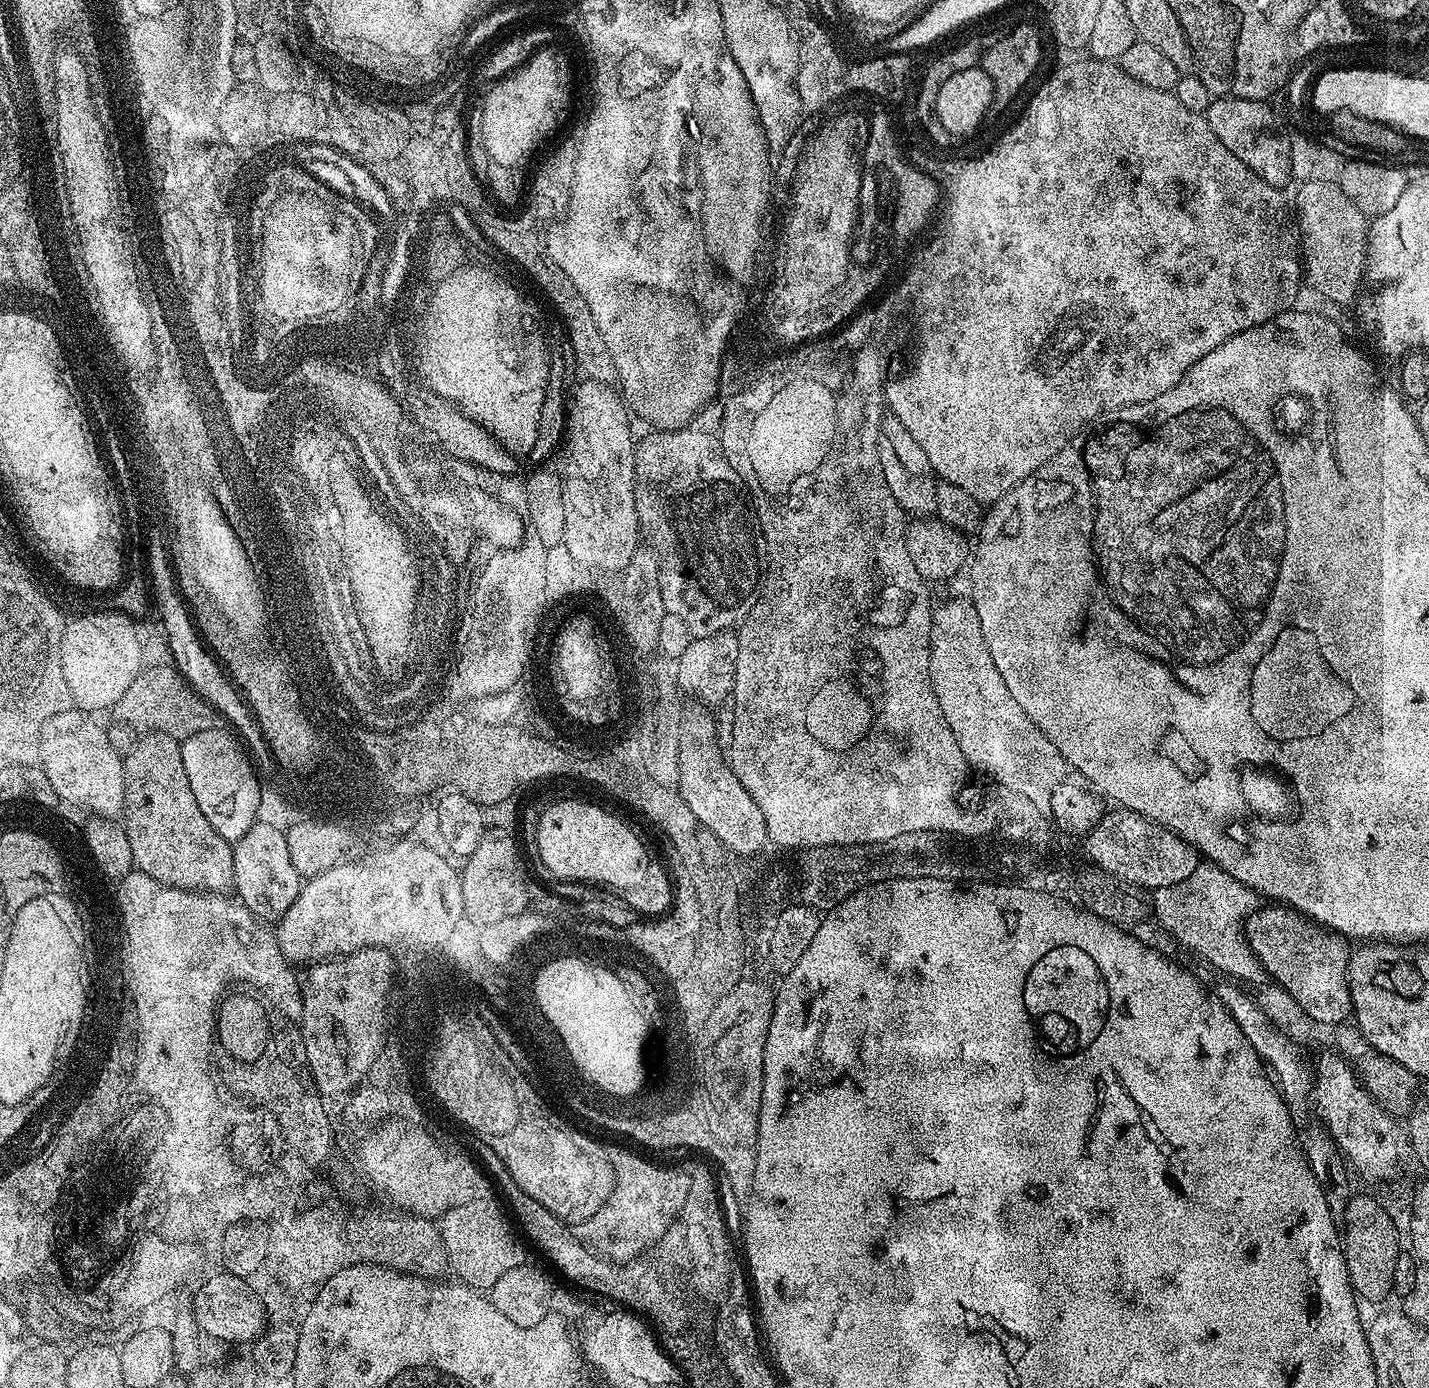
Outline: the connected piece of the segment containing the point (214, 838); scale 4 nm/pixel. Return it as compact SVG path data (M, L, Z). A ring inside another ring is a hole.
M161 732L144 734L135 741L124 762L124 806L122 819L126 836L133 851L133 864L168 888L177 888L182 892L199 894L224 894L233 887L234 874L233 845L206 822L198 802L194 799L194 790L190 790L190 778L186 778L186 766L182 766L181 741Z

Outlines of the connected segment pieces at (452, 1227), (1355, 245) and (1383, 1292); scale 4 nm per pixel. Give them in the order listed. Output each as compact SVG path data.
M477 1198L445 1212L439 1221L438 1227L448 1255L448 1268L460 1279L457 1281L463 1287L491 1290L494 1282L502 1278L502 1274L507 1274L514 1270L514 1266L525 1263L524 1248L520 1245L521 1237L505 1209L501 1208L492 1200Z
M1306 181L1297 188L1294 224L1298 229L1303 283L1307 287L1309 284L1318 295L1325 296L1332 304L1346 304L1349 302L1350 296L1356 290L1358 292L1360 288L1360 277L1366 258L1366 217L1352 200L1346 198L1343 190L1335 183Z
M1352 1194L1342 1219L1342 1247L1346 1258L1346 1270L1350 1274L1352 1289L1361 1301L1380 1304L1394 1292L1394 1266L1402 1251L1402 1232L1395 1228L1375 1195Z

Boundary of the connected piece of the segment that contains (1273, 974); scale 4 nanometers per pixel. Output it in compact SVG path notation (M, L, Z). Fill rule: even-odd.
M1270 907L1253 915L1246 928L1249 944L1265 973L1288 991L1307 1014L1333 1026L1343 1025L1353 1015L1348 985L1349 941L1294 908Z

